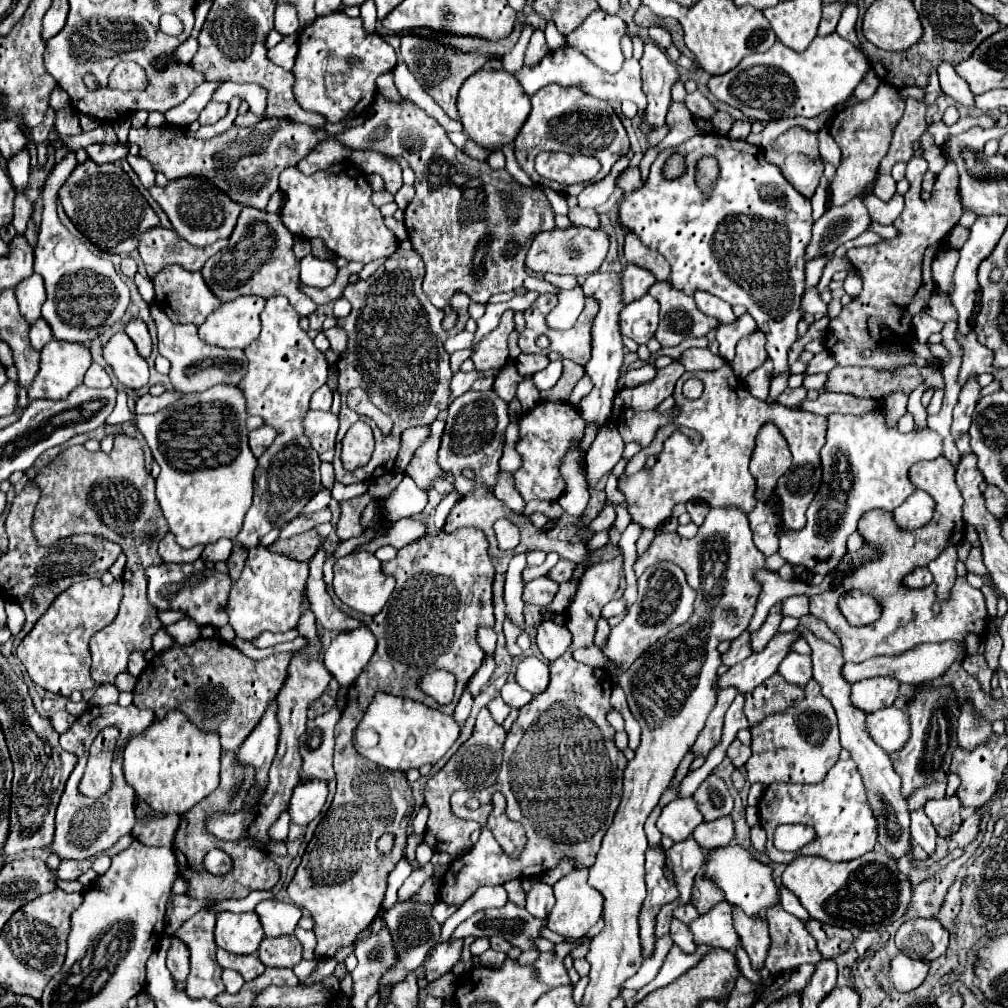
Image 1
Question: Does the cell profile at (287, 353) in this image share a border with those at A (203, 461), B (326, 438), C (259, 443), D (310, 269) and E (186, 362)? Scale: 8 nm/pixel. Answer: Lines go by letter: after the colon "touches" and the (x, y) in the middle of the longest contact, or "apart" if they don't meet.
A: touches (251, 501)
B: touches (307, 435)
C: touches (273, 441)
D: apart
E: touches (247, 366)

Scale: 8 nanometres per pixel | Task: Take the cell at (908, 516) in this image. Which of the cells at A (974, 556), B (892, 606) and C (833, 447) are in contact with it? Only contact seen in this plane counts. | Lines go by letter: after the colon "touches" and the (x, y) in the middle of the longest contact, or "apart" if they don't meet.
A: apart
B: touches (924, 524)
C: touches (904, 500)

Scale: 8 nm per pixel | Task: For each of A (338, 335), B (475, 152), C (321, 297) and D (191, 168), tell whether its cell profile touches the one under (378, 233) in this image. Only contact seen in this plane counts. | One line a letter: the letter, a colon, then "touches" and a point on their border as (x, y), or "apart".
A: apart
B: apart
C: touches (357, 261)
D: touches (281, 173)

